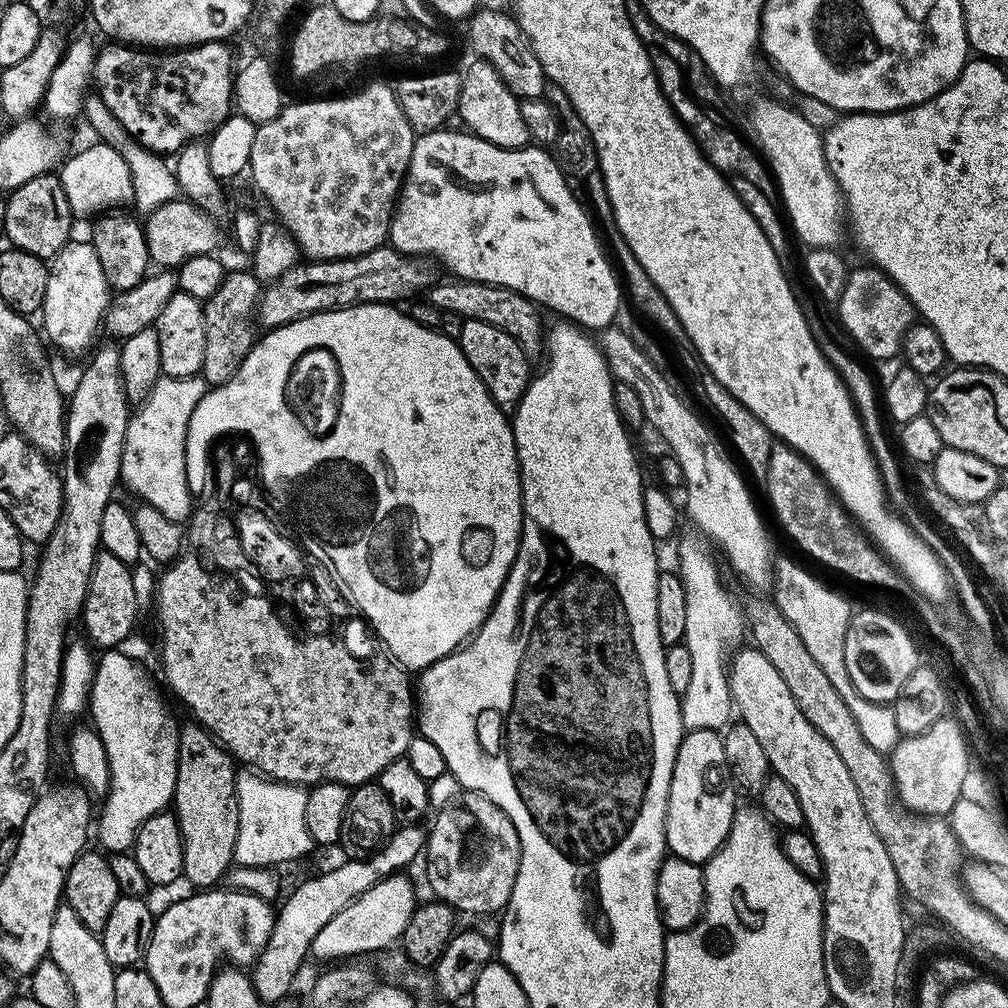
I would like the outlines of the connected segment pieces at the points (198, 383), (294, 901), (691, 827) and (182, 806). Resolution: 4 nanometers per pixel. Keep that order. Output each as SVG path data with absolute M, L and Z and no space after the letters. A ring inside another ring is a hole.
M161 375L160 379L152 385L148 397L139 405L140 408L131 413L126 430L126 442L122 450L122 462L120 463L120 475L123 483L128 483L128 488L143 503L154 506L166 518L177 522L184 522L191 517L194 511L194 498L188 490L186 478L186 434L188 433L188 420L194 414L198 402L204 397L206 381L203 375L187 376L186 378L174 378Z
M408 822L397 827L391 838L370 856L345 859L345 864L324 872L321 876L312 876L304 880L288 897L283 897L284 905L279 905L276 915L276 925L270 934L264 953L254 965L251 973L252 983L256 986L256 993L265 1002L280 1000L292 988L304 959L309 959L310 949L314 938L348 904L353 904L359 896L366 894L370 886L382 882L382 878L401 873L407 864L412 864L416 859L421 859L426 848L425 829L416 822Z
M694 728L685 731L684 738L678 746L678 754L674 762L674 774L670 778L670 794L668 795L668 813L666 814L667 851L678 858L686 858L686 862L705 865L715 852L726 842L730 834L732 819L736 817L738 788L733 783L731 770L728 767L724 738L719 731L710 728Z
M195 722L179 725L180 749L177 760L177 782L174 797L174 815L182 834L182 858L184 859L183 879L189 880L196 890L211 890L221 883L225 874L233 867L236 855L236 839L240 815L236 797L237 765L232 755L219 743L215 736Z

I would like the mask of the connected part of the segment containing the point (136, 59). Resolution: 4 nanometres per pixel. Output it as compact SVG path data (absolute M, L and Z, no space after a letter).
M209 40L206 44L159 52L123 42L108 42L104 49L96 52L94 88L108 111L137 143L154 153L176 154L192 140L215 132L233 111L232 52L228 46L218 40Z

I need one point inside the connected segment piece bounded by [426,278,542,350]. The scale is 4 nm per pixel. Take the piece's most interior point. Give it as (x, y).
(471, 300)

